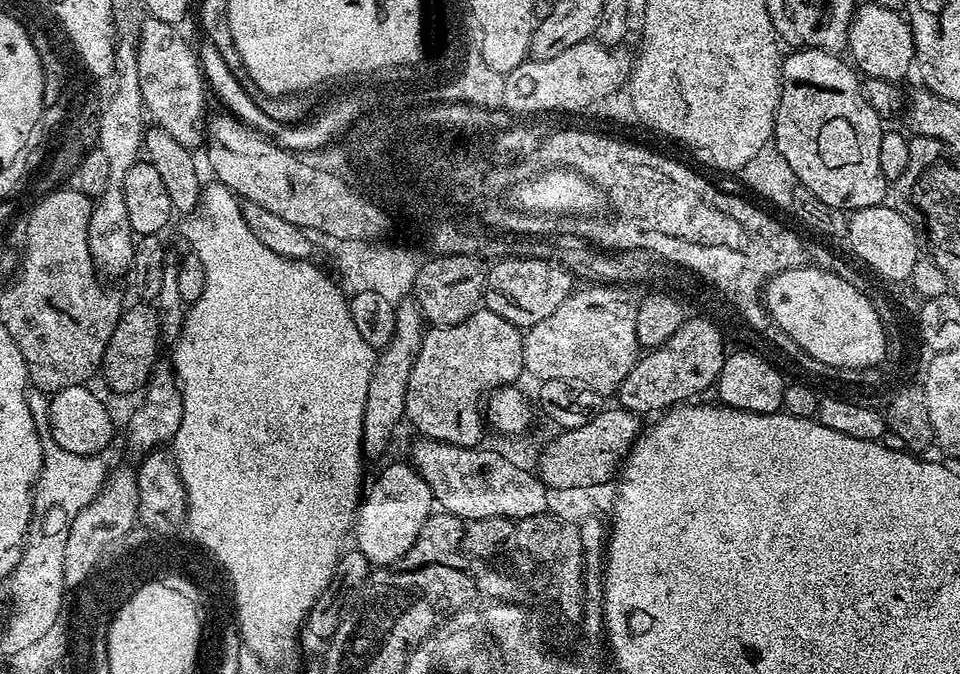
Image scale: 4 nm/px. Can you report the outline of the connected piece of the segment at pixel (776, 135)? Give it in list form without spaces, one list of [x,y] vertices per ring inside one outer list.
[[[798,48],[789,51],[783,57],[780,65],[780,101],[778,102],[778,110],[776,111],[776,121],[774,122],[774,130],[772,131],[772,140],[777,151],[786,160],[787,165],[793,170],[796,175],[798,184],[810,190],[818,198],[822,199],[829,206],[841,208],[843,210],[855,210],[857,208],[869,208],[870,206],[878,206],[884,204],[888,195],[890,182],[882,174],[882,166],[878,162],[878,146],[882,146],[882,138],[885,134],[885,129],[882,125],[882,119],[870,102],[864,97],[864,85],[861,77],[858,75],[857,69],[853,67],[847,59],[843,60],[843,55],[835,52],[827,52],[821,48]]]

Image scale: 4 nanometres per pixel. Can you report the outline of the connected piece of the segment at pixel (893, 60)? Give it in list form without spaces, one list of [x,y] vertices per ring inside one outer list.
[[[879,2],[861,3],[852,15],[852,24],[848,28],[847,51],[852,52],[851,63],[865,77],[900,82],[914,68],[916,47],[912,37],[912,25],[897,9],[887,8]]]

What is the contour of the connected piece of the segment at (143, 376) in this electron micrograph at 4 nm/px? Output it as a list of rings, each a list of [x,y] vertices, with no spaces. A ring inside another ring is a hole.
[[[139,302],[123,309],[118,318],[118,326],[114,326],[114,334],[110,334],[110,343],[106,345],[106,354],[102,365],[102,377],[116,392],[139,393],[152,377],[152,373],[158,367],[160,359],[160,344],[162,337],[160,332],[160,315],[151,303]]]

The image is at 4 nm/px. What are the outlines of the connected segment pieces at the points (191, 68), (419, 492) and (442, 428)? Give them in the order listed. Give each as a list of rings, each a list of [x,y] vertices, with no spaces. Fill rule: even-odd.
[[[145,19],[145,24],[141,23],[138,28],[139,43],[136,50],[138,58],[138,74],[140,75],[140,89],[142,90],[142,98],[144,99],[145,113],[150,117],[151,123],[157,128],[166,130],[166,134],[170,134],[170,138],[174,138],[174,142],[182,142],[182,146],[196,150],[200,144],[203,145],[206,140],[206,115],[204,116],[204,92],[206,94],[206,83],[204,75],[201,72],[200,61],[197,60],[197,53],[194,51],[193,45],[190,46],[182,37],[179,36],[177,29],[166,22],[158,22],[157,20]]]
[[[385,463],[376,481],[367,489],[366,495],[360,501],[360,508],[356,511],[354,525],[355,547],[368,559],[369,565],[387,566],[396,564],[410,546],[414,546],[414,538],[418,538],[418,530],[434,511],[434,501],[430,486],[418,474],[411,463]]]
[[[486,307],[454,326],[429,327],[422,350],[418,350],[418,362],[410,370],[410,386],[406,386],[407,423],[412,423],[420,431],[417,433],[429,440],[459,448],[481,447],[486,428],[482,401],[498,388],[515,385],[516,379],[525,375],[523,341],[521,329]]]

